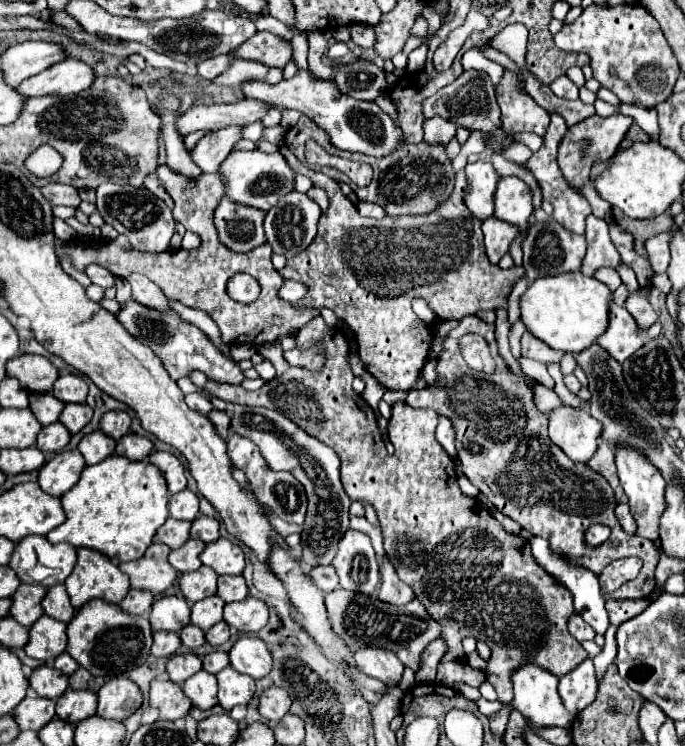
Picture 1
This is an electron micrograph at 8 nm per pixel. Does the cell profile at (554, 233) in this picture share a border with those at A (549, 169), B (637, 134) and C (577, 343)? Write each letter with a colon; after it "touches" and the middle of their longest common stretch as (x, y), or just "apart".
A: touches (565, 228)
B: apart
C: touches (554, 275)

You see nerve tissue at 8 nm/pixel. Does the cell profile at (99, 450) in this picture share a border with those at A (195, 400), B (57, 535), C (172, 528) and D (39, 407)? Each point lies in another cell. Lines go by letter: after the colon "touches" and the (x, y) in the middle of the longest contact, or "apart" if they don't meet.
A: apart
B: touches (101, 460)
C: apart
D: apart

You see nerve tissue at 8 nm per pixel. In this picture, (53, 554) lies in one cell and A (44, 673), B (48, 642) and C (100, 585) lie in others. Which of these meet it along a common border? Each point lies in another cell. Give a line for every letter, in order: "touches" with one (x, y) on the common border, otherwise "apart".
A: apart
B: apart
C: touches (73, 567)

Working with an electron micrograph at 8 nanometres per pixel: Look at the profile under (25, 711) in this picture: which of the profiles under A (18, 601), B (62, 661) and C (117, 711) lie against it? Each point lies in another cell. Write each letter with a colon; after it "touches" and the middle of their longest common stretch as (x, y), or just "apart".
A: apart
B: apart
C: apart

